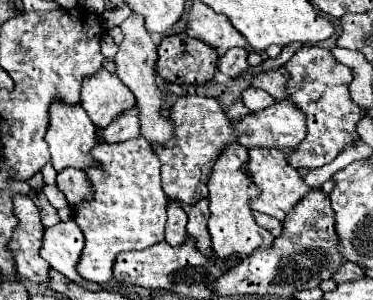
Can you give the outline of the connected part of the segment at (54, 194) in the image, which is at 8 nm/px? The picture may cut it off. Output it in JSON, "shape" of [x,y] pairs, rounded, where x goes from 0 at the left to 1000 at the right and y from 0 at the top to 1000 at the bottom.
{"shape":[[[121,623],[115,643],[126,650],[131,677],[147,690],[147,697],[164,697],[164,690],[180,690],[180,663],[164,650],[158,630],[137,630],[137,623]]]}

